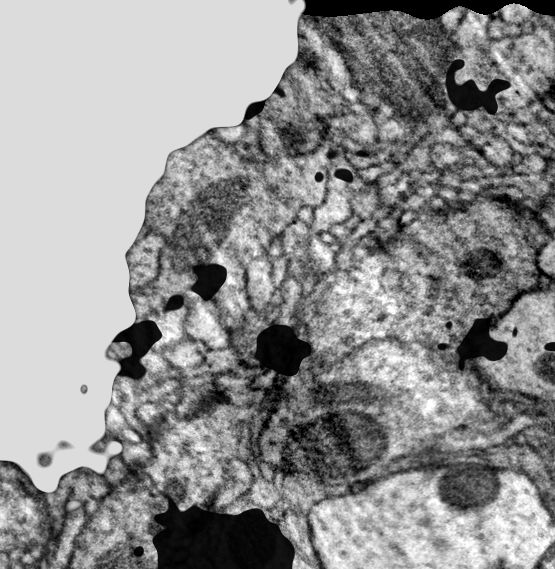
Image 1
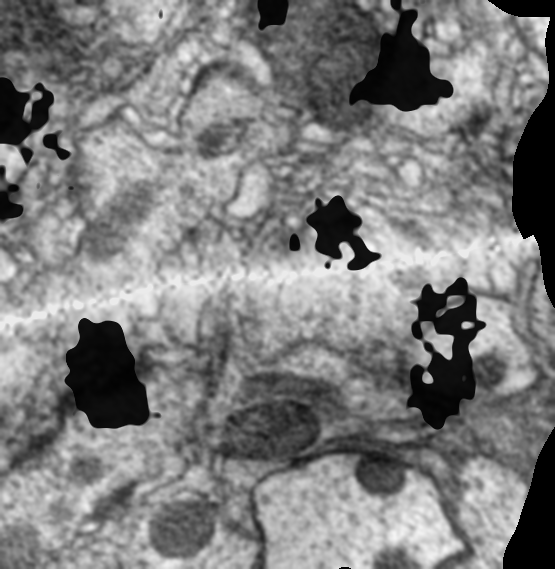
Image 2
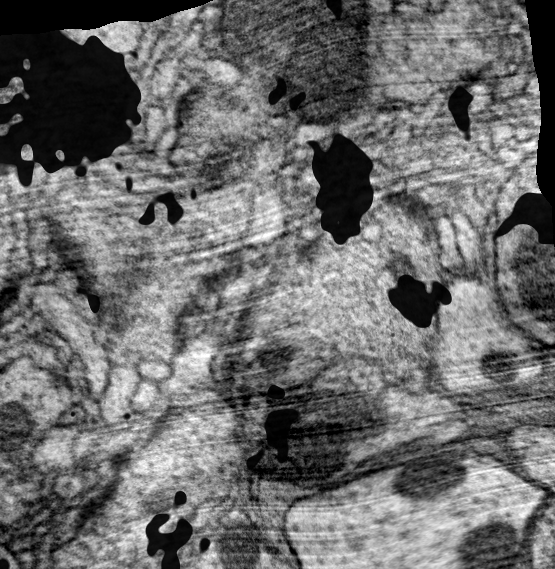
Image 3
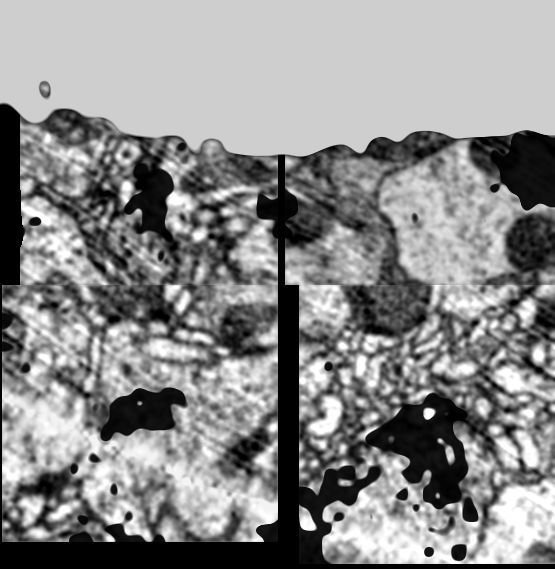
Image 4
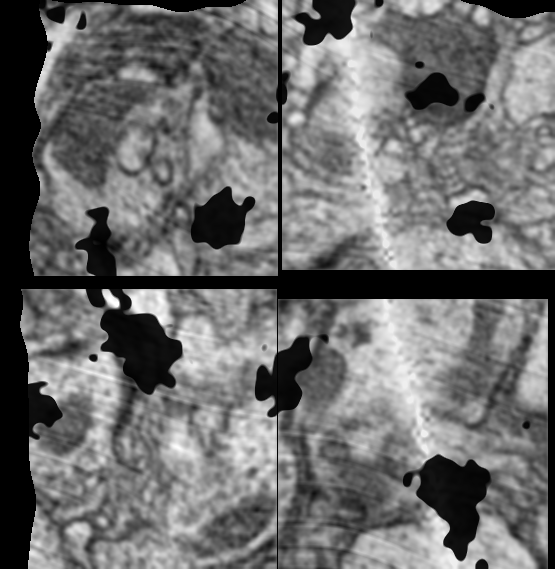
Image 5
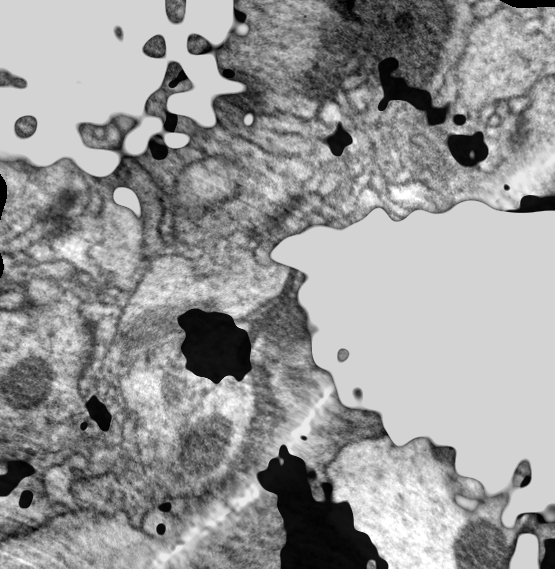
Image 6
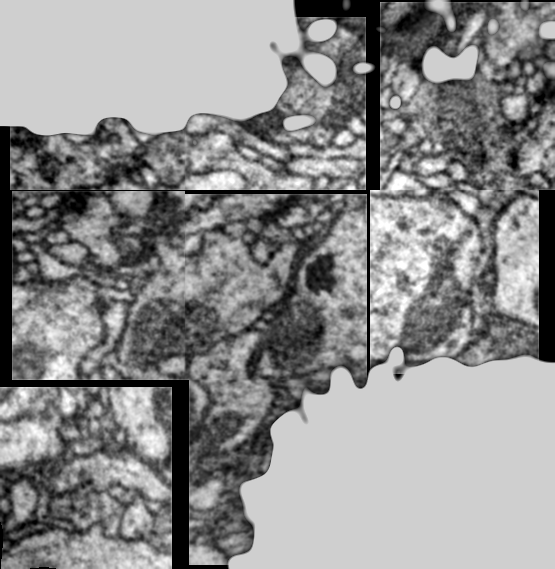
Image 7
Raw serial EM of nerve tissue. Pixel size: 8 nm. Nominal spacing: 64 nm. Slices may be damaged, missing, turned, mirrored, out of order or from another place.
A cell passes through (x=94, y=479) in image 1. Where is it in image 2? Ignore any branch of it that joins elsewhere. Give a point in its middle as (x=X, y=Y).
(x=1, y=455)

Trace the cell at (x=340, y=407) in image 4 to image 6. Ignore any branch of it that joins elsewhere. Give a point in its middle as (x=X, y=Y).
(x=335, y=181)

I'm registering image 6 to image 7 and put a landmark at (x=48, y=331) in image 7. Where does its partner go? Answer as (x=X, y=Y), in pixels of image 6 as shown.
(x=45, y=357)

